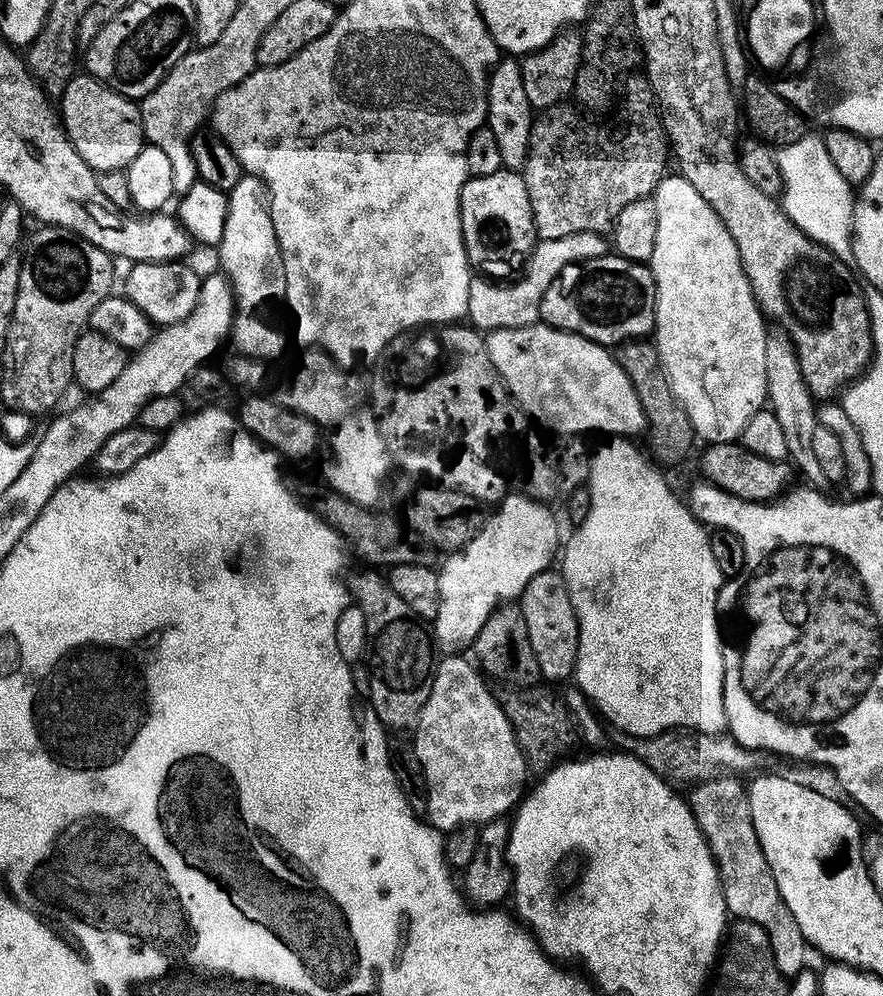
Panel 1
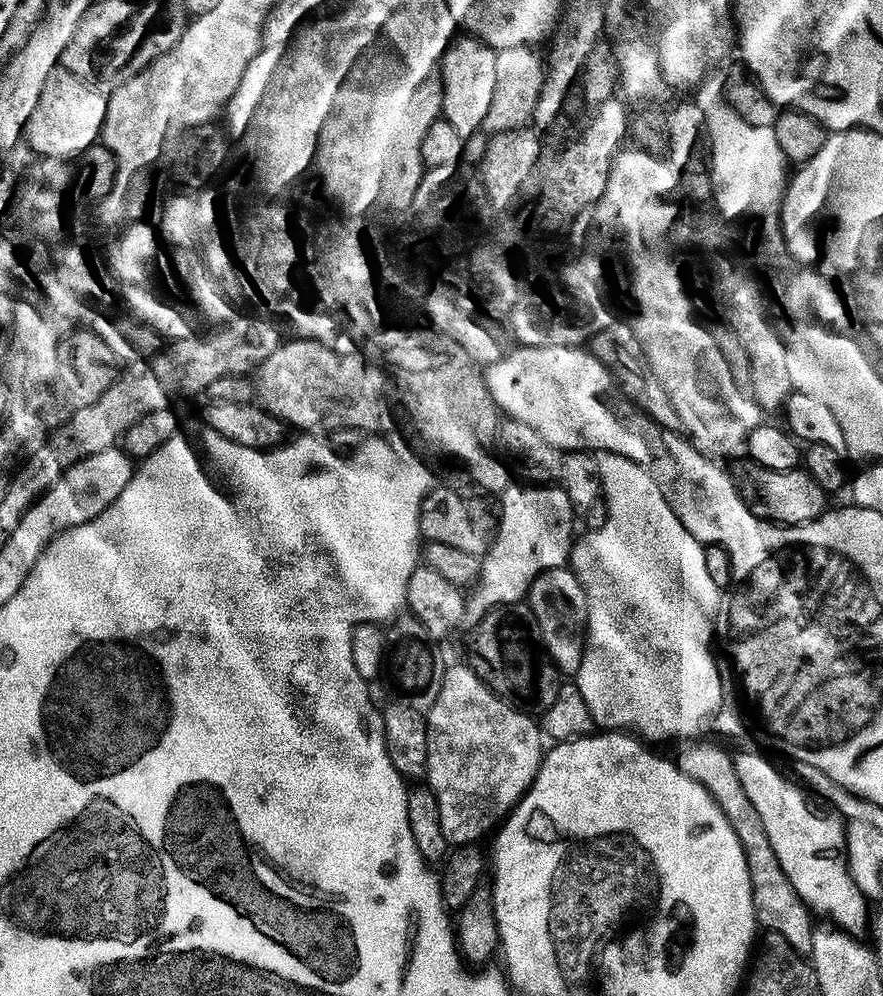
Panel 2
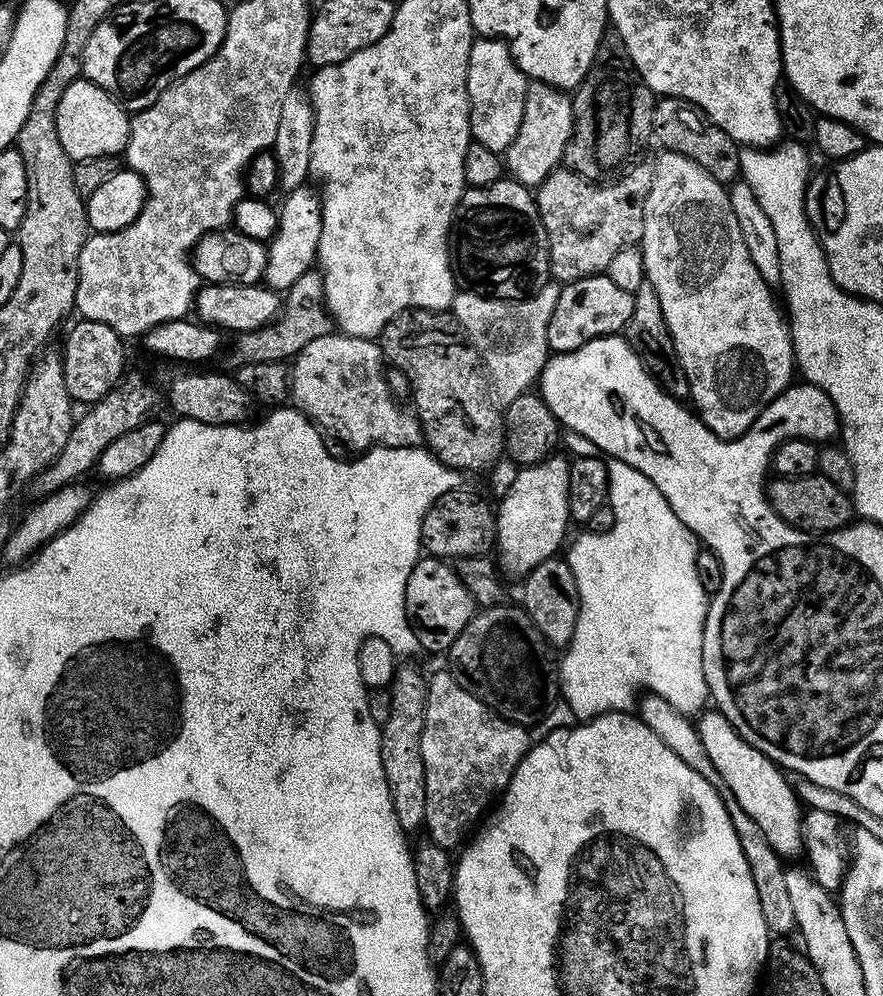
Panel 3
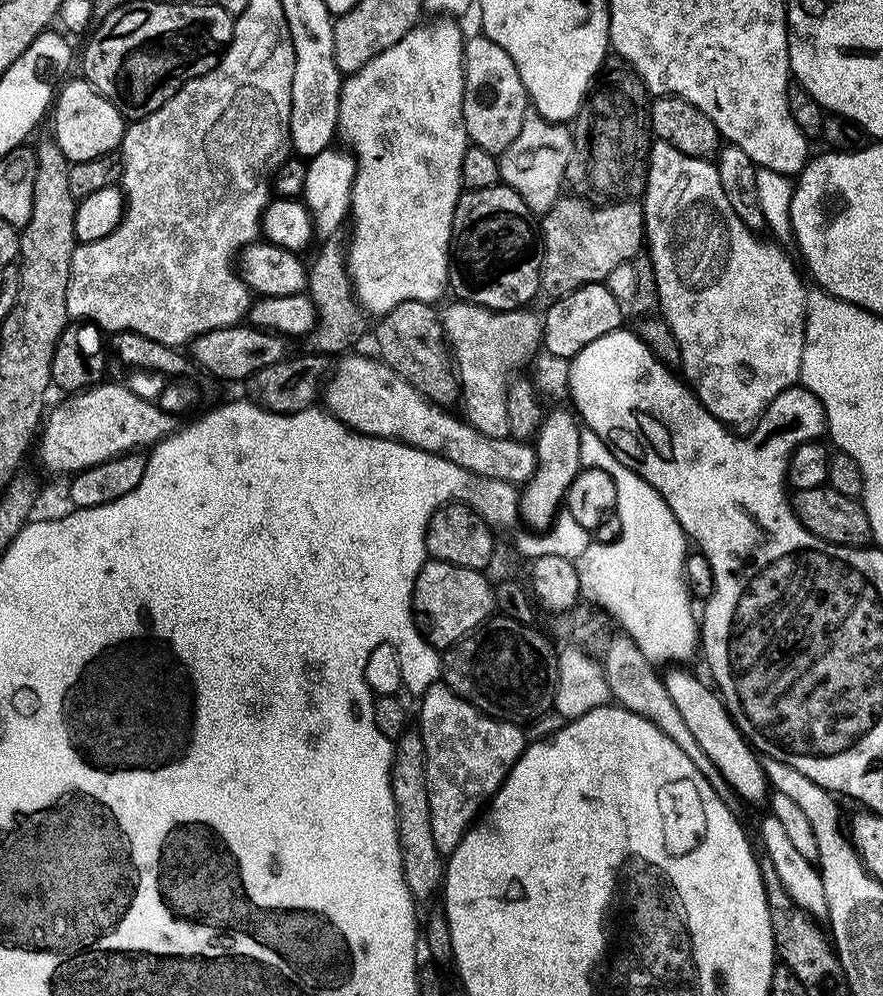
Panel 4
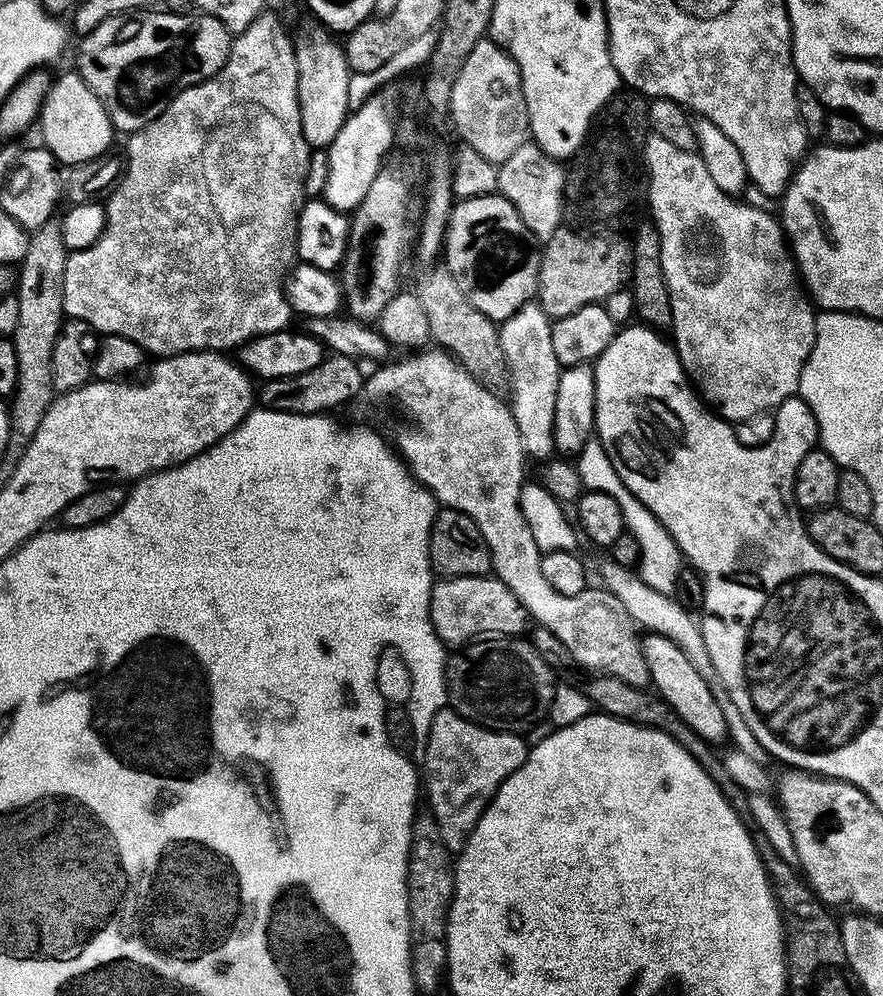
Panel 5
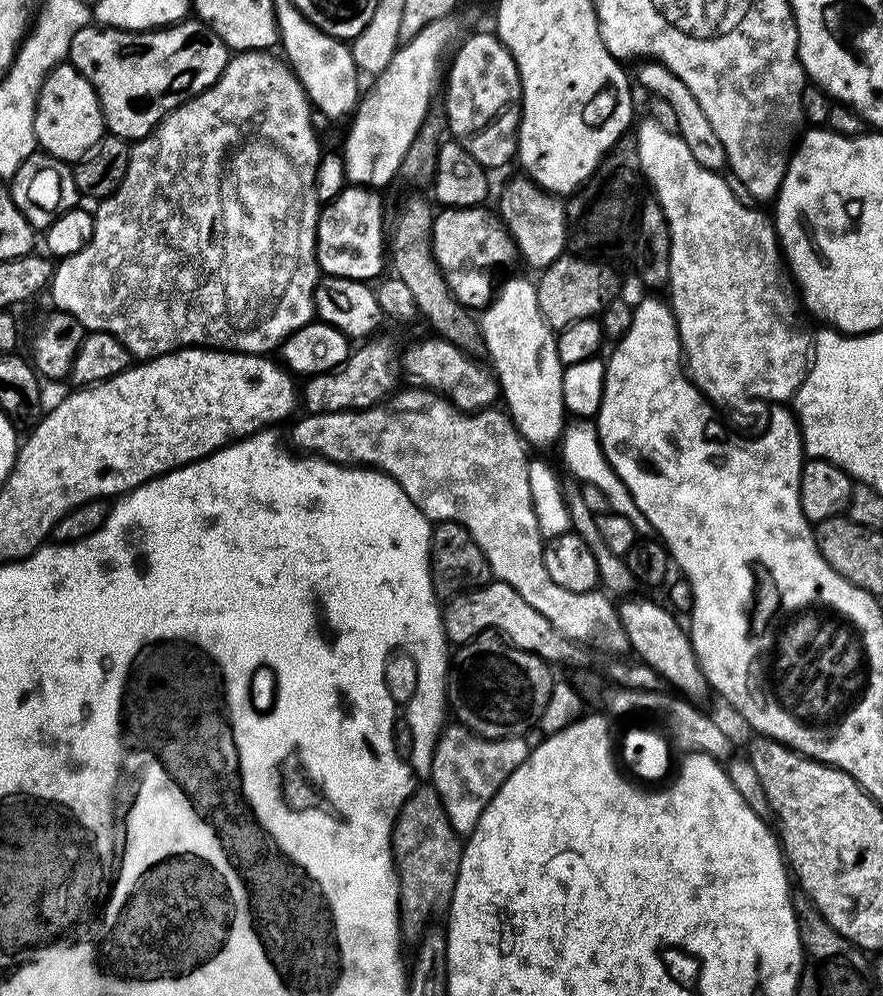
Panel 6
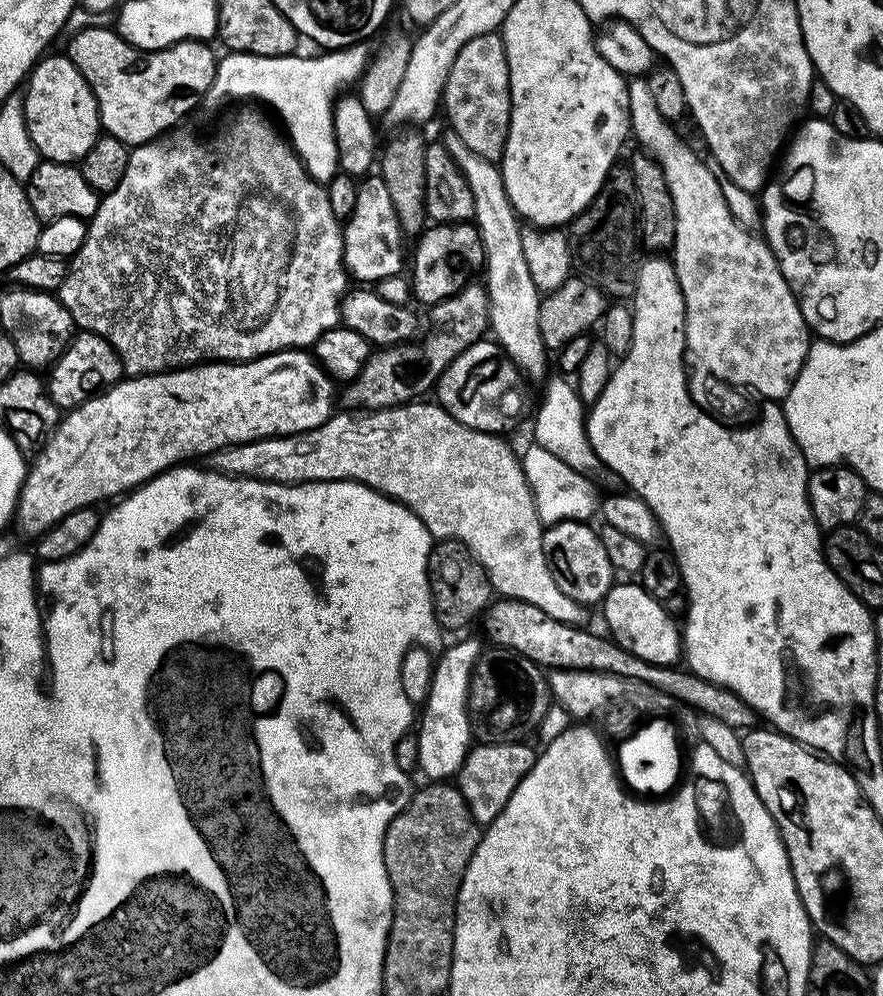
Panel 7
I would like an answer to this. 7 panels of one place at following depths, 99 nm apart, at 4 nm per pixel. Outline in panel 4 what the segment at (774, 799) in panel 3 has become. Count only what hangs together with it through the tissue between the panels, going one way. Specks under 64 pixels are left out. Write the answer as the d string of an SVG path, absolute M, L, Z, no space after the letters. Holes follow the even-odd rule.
M669 667L667 669L669 672L664 672L662 676L666 690L670 692L674 705L678 706L678 711L682 714L682 720L697 738L706 757L710 758L710 761L718 768L722 778L737 796L745 802L760 799L763 801L769 795L770 785L764 777L761 757L748 743L744 733L736 727L731 714L728 713L728 707L720 699L719 691L707 683L704 685L694 673L687 672L684 668L687 667Z

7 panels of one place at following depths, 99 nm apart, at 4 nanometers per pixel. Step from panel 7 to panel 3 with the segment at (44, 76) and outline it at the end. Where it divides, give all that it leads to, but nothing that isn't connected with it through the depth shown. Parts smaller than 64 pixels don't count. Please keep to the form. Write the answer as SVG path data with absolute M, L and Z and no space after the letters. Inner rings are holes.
M78 79L66 86L62 102L56 111L58 142L74 162L96 160L100 156L123 153L128 144L130 116L119 100L106 90L86 79Z

